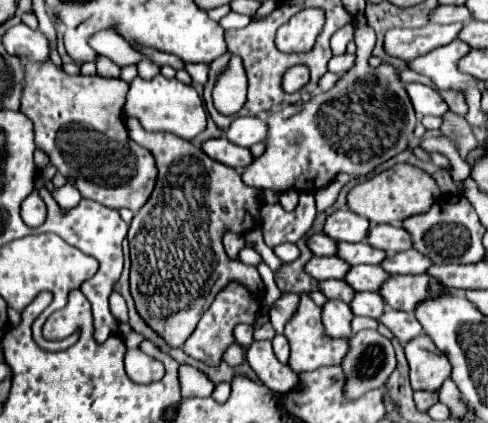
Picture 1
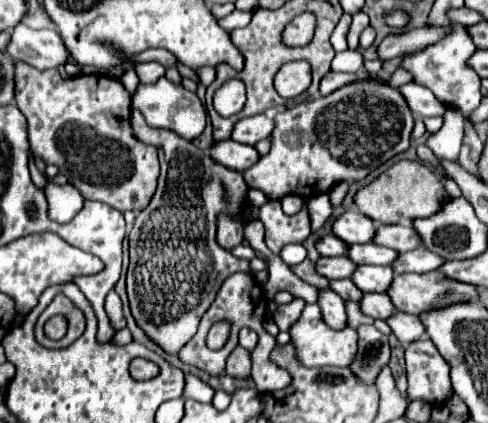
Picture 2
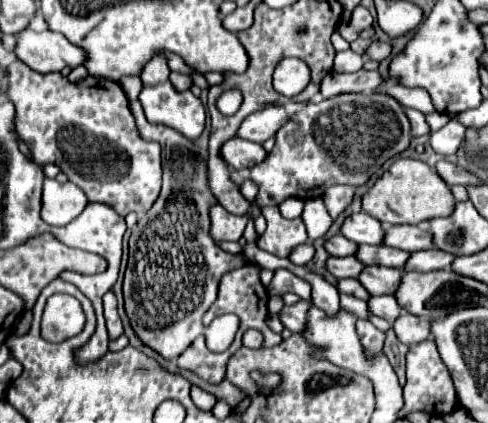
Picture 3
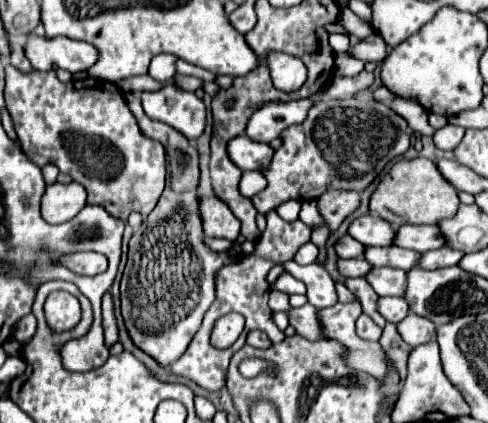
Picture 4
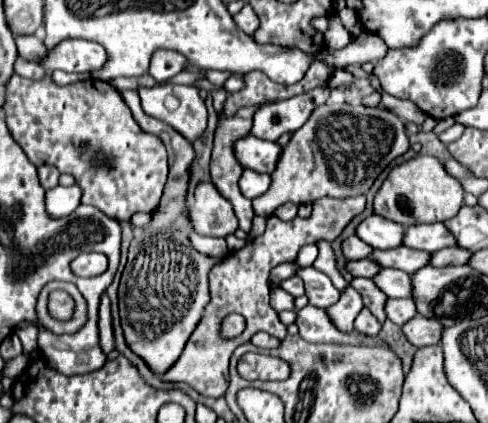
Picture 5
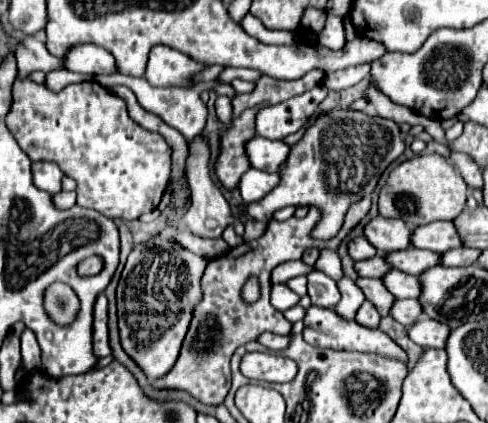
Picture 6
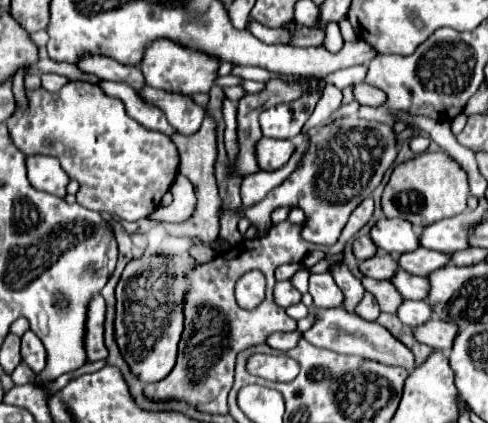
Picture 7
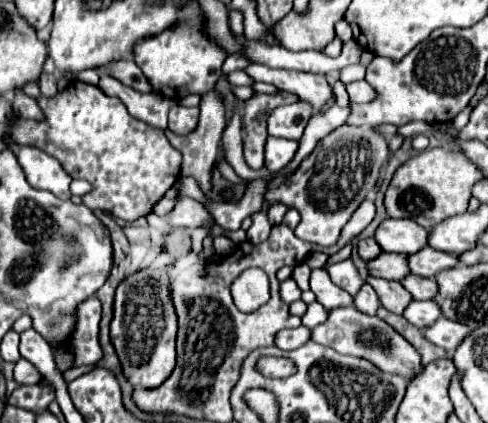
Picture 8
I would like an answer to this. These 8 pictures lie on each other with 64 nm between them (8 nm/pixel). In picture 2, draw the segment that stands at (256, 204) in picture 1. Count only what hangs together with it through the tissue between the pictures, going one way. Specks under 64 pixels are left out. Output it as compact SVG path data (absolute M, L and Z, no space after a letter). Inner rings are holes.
M136 108L132 110L132 128L138 140L158 148L162 174L158 180L156 196L152 198L148 208L138 214L130 232L130 266L126 274L126 292L132 316L136 324L144 330L144 334L152 342L156 342L166 354L178 354L186 346L186 342L198 332L198 322L214 302L220 284L232 272L252 272L248 260L240 260L216 244L216 216L220 212L228 212L230 216L242 214L242 208L246 208L248 186L242 178L242 172L216 164L214 160L210 160L210 156L206 156L200 148L196 148L192 142L184 140L176 132L150 128L144 122L140 110Z

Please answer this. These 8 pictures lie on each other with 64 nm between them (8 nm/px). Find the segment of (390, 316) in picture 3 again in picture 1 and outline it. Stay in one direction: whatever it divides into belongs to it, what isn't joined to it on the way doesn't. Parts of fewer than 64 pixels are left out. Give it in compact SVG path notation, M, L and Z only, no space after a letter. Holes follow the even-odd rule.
M358 292L350 304L350 308L356 316L370 316L370 318L382 316L384 306L386 306L386 302L378 292Z

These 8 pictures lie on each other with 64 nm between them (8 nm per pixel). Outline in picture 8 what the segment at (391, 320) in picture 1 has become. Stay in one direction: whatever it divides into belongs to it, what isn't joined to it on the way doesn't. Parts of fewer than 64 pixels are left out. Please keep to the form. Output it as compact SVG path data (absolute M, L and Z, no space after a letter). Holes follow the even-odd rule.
M444 316L440 320L436 320L436 324L432 324L430 328L424 330L424 336L432 344L438 344L440 348L444 348L448 352L454 352L468 334L470 334L470 328L466 324L448 320Z

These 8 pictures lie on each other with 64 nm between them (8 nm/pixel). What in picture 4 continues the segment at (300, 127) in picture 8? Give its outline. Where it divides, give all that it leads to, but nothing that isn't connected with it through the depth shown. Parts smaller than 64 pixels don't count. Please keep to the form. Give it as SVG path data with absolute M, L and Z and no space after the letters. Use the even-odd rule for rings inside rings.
M316 92L308 98L302 100L292 100L292 102L268 102L264 104L266 108L258 108L246 128L246 134L252 140L258 142L272 142L278 138L288 126L292 124L302 124L306 120L308 110L312 104L324 96L324 92Z

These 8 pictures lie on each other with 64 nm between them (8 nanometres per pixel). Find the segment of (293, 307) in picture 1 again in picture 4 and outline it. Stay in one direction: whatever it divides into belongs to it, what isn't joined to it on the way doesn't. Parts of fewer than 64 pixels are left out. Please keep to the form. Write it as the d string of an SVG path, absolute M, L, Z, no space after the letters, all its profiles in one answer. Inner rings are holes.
M312 304L292 308L288 314L290 314L290 324L306 340L322 340L324 338L324 330L318 320L318 310Z

